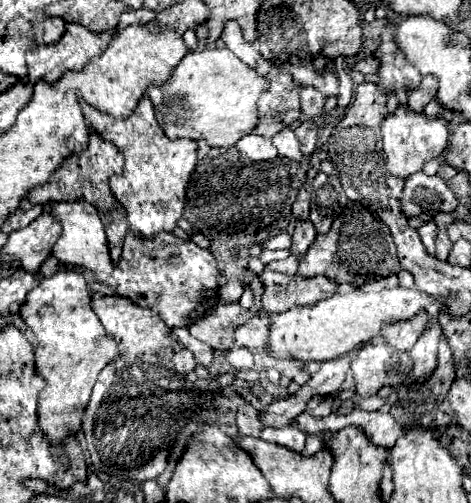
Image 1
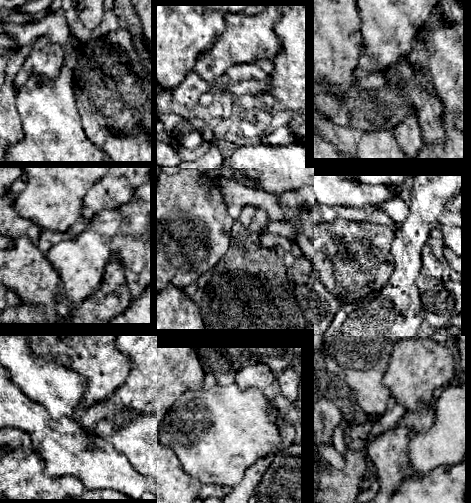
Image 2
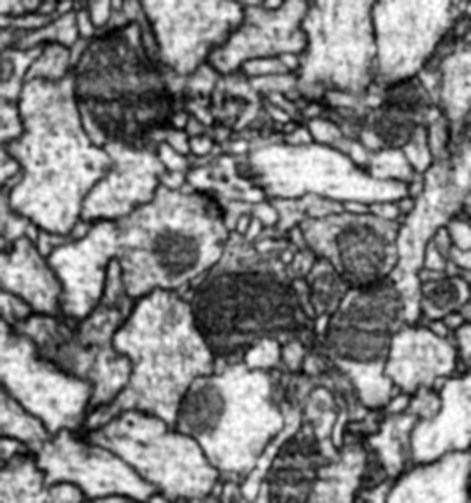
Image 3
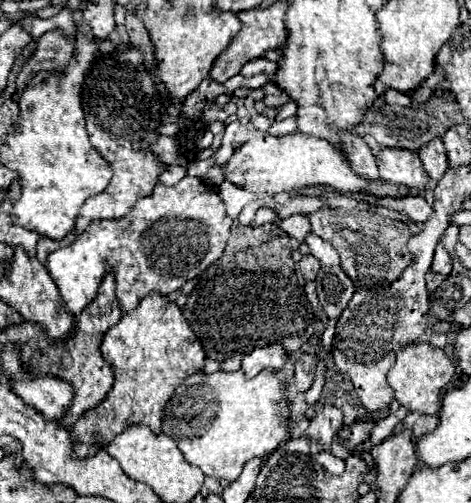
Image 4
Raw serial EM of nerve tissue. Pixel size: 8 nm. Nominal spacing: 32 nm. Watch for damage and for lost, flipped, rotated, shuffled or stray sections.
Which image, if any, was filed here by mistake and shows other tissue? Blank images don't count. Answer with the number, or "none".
none

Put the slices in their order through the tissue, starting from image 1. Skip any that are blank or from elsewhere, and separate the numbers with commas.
1, 3, 2, 4

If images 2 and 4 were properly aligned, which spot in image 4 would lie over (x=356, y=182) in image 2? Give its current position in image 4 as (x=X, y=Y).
(x=375, y=176)

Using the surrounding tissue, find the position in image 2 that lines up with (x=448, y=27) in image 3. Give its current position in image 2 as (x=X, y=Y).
(x=434, y=3)

